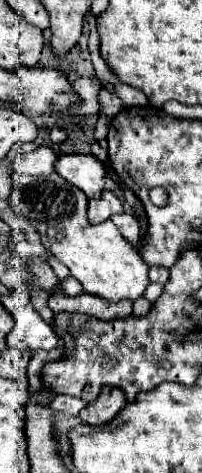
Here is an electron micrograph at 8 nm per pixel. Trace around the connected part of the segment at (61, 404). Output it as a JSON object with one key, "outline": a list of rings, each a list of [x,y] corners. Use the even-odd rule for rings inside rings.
{"outline":[[[55,396],[51,400],[51,410],[53,412],[67,412],[67,414],[73,414],[77,416],[79,410],[85,406],[85,402],[81,398],[71,398],[71,396]]]}

